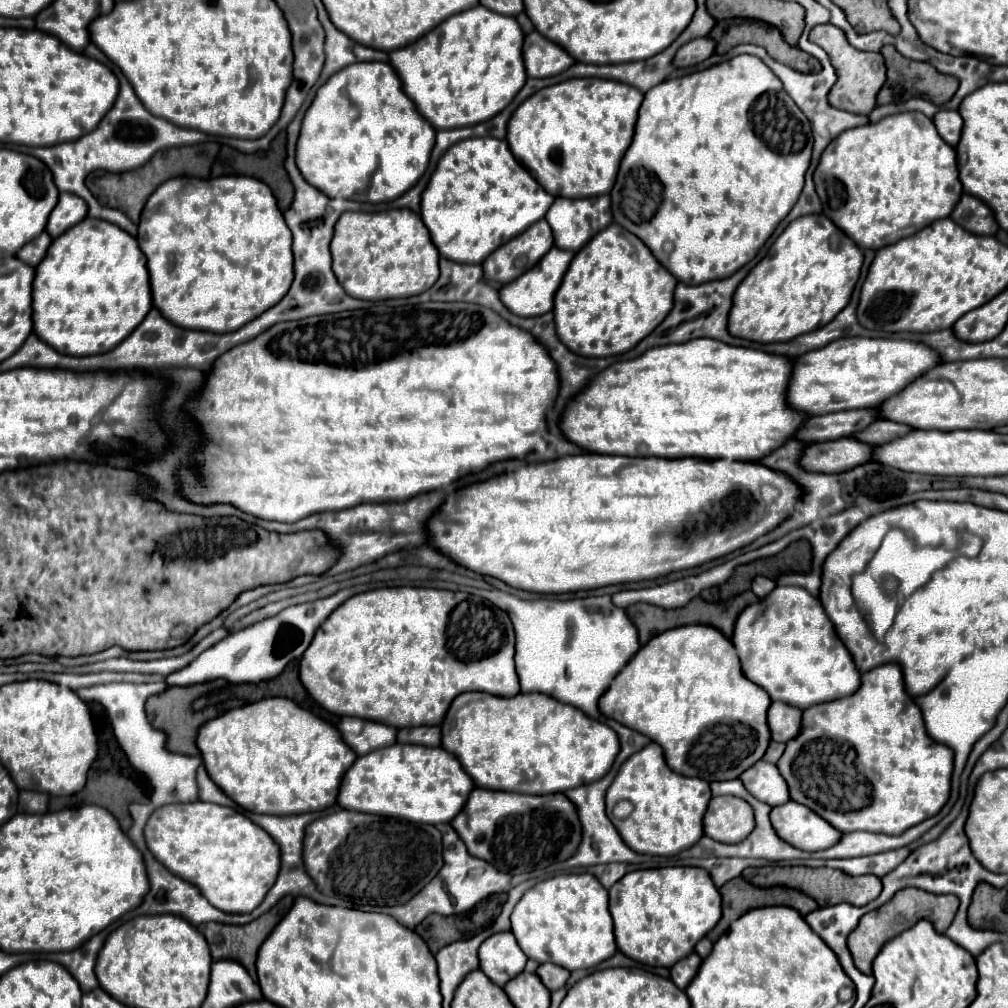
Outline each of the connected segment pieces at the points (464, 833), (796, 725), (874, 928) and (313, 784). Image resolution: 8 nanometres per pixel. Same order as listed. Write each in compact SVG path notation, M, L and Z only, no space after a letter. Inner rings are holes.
M474 788L464 810L452 820L468 852L506 874L522 874L568 860L582 842L576 806L562 794L530 796L488 788Z
M772 702L768 710L768 724L774 742L788 742L800 732L802 710L788 706L786 702Z
M904 888L904 890L898 890L898 894L890 902L886 902L884 906L880 906L874 912L864 914L860 918L860 924L848 936L848 950L850 950L852 958L854 958L854 964L864 974L872 974L872 960L876 958L876 954L880 952L880 948L888 940L892 940L900 932L908 930L910 926L914 926L918 920L932 922L934 930L940 932L940 934L944 934L946 928L950 926L950 922L954 920L956 910L958 910L958 898L956 896L938 896L938 894L924 892L920 888Z
M264 698L234 708L206 722L196 744L210 778L238 806L260 814L300 814L334 806L342 778L358 758L344 746L336 726L290 698Z

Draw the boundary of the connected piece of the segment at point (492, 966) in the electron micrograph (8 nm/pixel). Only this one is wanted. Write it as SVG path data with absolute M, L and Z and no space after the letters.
M498 932L486 938L480 946L480 970L498 986L504 986L526 966L526 956L520 950L512 932Z

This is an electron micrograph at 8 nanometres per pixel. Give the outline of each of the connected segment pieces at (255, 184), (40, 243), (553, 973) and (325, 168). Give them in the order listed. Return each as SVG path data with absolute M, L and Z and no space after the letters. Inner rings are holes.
M170 178L148 198L136 238L148 258L154 306L164 318L182 328L234 332L282 300L294 280L292 234L278 210L272 190L258 178Z
M42 232L36 240L28 242L28 246L22 246L16 256L18 256L22 262L26 262L26 264L30 264L30 266L36 268L36 266L42 262L42 258L44 258L50 242L52 242L50 234L48 234L48 232Z
M550 962L540 964L538 970L536 970L536 974L540 976L540 980L544 982L544 986L546 986L548 990L558 990L558 988L562 988L562 986L566 984L568 976L570 976L570 972L568 972L566 968L556 966L556 964L550 964Z
M358 62L336 72L318 92L308 108L296 146L296 164L302 176L332 198L358 202L390 202L410 190L426 172L430 152L436 142L436 130L420 118L412 100L404 94L400 78L386 62Z

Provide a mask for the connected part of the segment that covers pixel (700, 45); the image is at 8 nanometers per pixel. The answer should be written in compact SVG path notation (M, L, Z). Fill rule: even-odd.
M704 36L704 38L696 38L688 44L684 44L678 54L676 54L676 60L674 60L674 66L676 68L686 68L686 66L696 66L700 62L704 62L706 58L710 58L716 50L716 42L710 38L710 36Z

